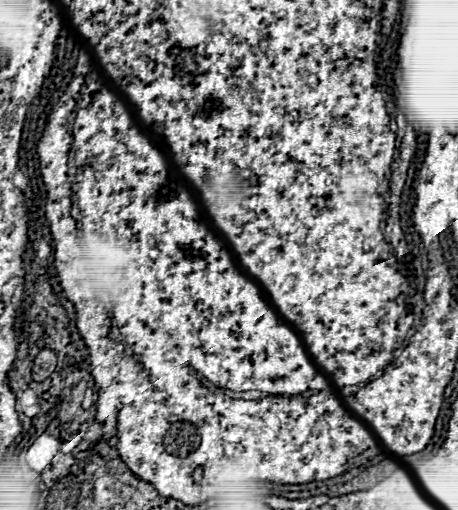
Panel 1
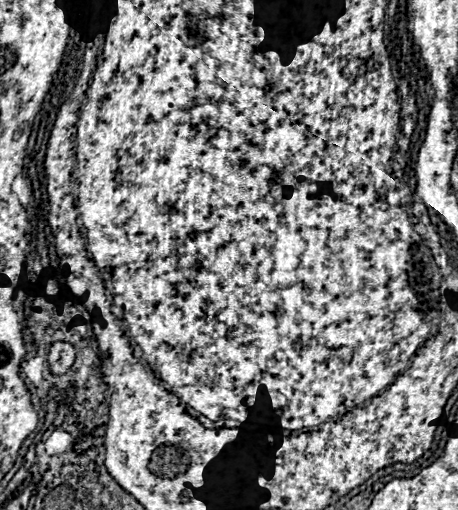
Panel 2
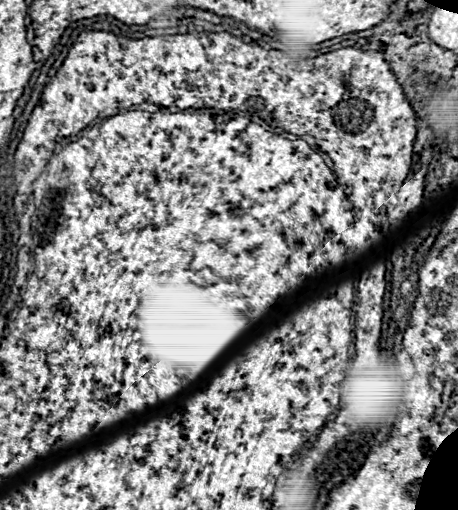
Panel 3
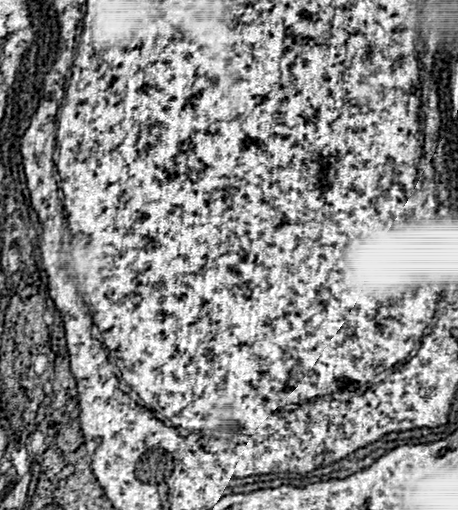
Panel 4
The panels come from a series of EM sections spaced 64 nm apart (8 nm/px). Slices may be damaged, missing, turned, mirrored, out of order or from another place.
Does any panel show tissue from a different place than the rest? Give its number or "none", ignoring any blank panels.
none

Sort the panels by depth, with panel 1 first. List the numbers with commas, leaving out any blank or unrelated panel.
1, 2, 3, 4

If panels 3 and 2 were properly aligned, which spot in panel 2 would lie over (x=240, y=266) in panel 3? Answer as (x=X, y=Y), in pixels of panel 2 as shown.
(x=238, y=291)

